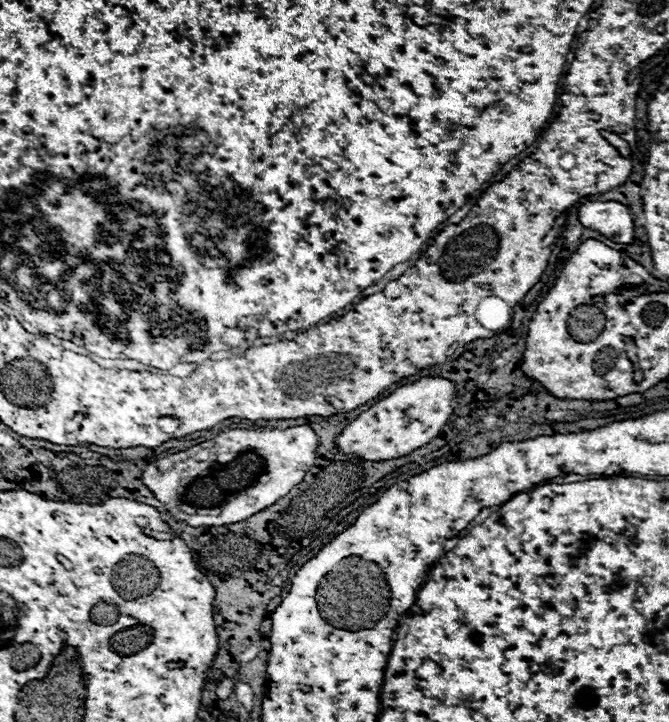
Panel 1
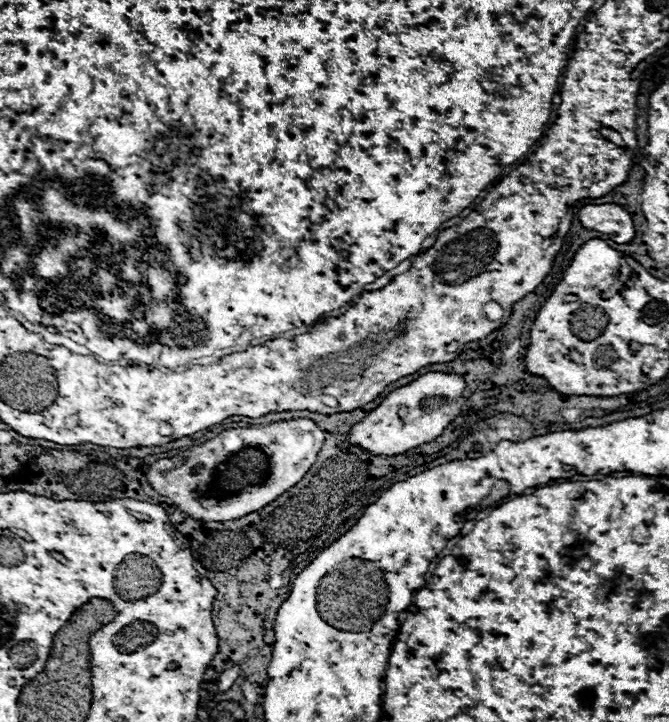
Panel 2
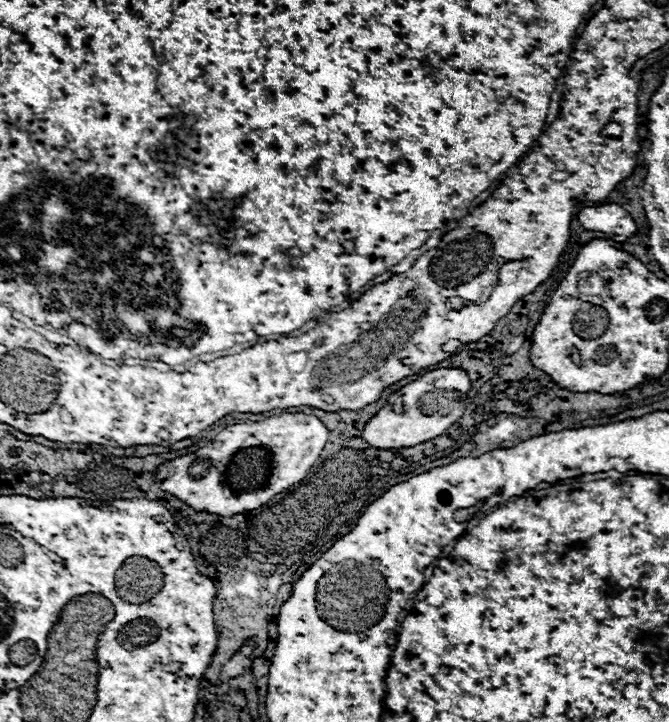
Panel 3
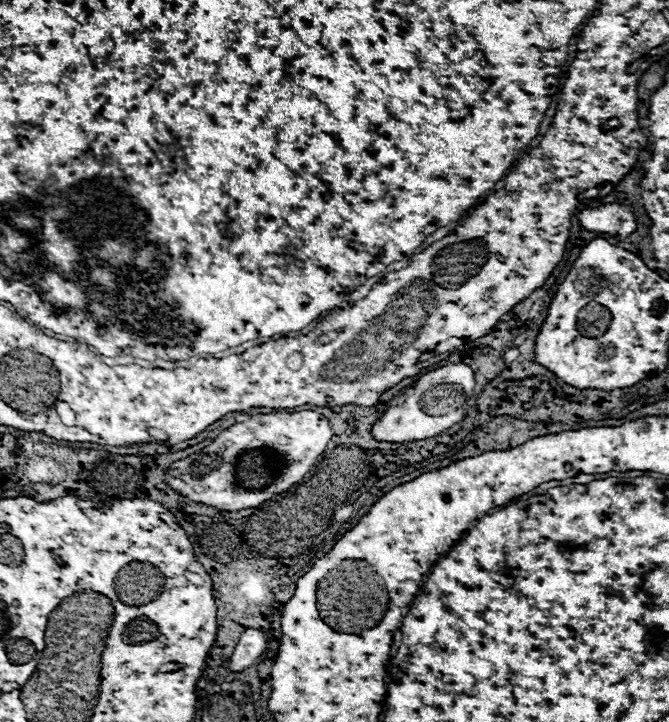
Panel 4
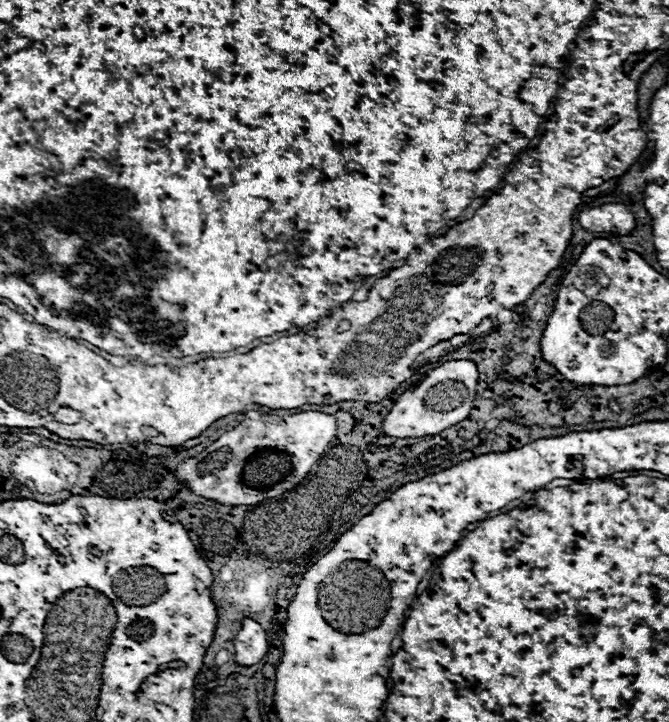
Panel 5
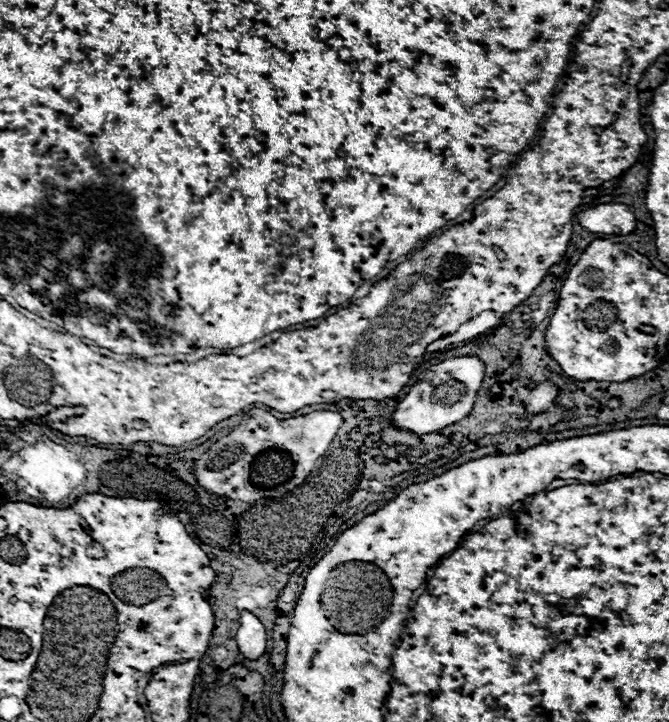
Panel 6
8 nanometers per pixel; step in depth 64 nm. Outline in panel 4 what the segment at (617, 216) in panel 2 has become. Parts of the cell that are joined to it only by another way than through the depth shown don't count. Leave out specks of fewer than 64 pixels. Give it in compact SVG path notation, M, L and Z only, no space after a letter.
M604 204L600 208L586 208L578 212L578 220L586 230L606 232L616 236L630 236L636 230L632 212L620 204Z

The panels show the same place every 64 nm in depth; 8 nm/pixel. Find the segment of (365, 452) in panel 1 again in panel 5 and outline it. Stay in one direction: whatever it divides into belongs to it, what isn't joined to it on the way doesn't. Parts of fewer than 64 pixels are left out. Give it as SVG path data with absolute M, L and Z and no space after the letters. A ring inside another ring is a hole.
M470 360L444 362L442 366L430 370L420 384L410 386L404 394L400 394L400 398L394 402L392 410L384 418L380 434L390 436L390 438L424 438L424 436L440 434L442 430L468 418L472 400L476 396L476 384L478 384L478 370L476 370L474 362L470 362ZM452 382L460 382L464 388L462 394L458 390L460 404L456 408L452 408L452 392L456 392L456 390L452 390ZM464 392L466 392L466 396L464 396ZM462 398L464 398L464 402L462 402Z

